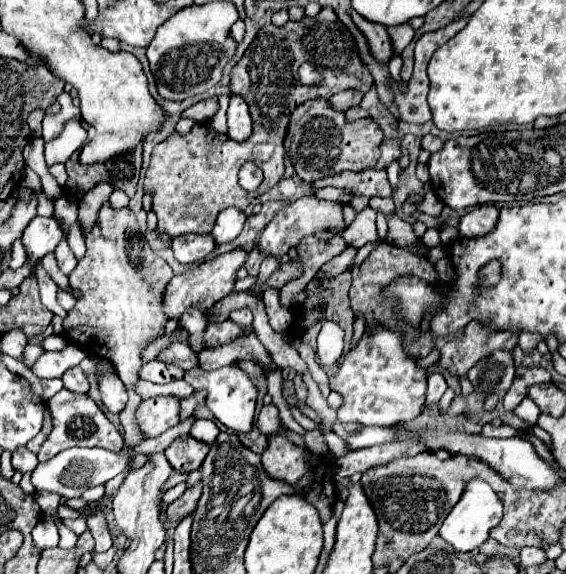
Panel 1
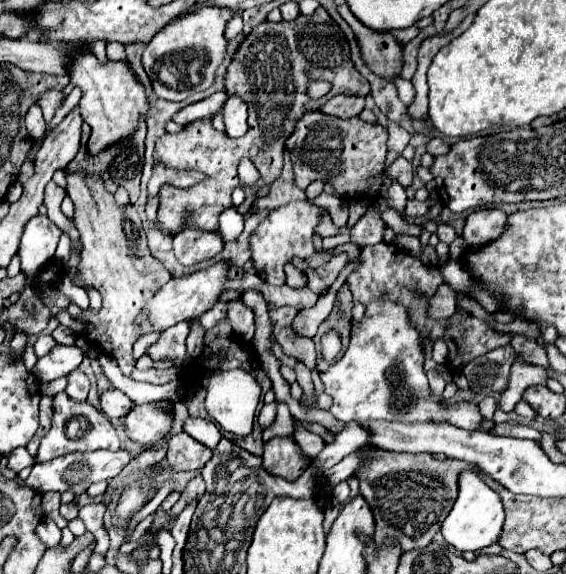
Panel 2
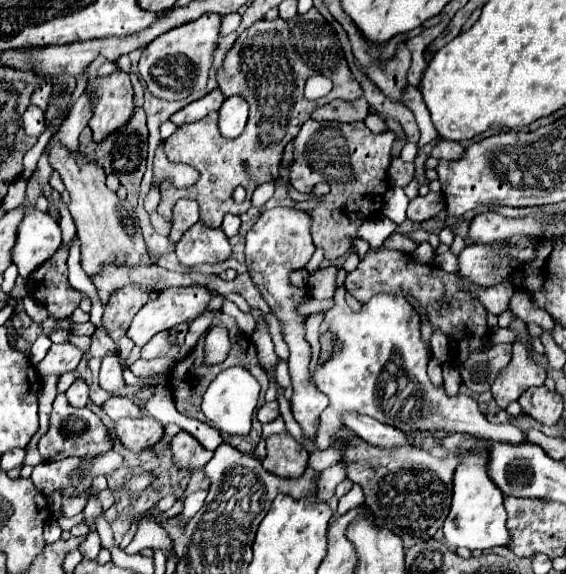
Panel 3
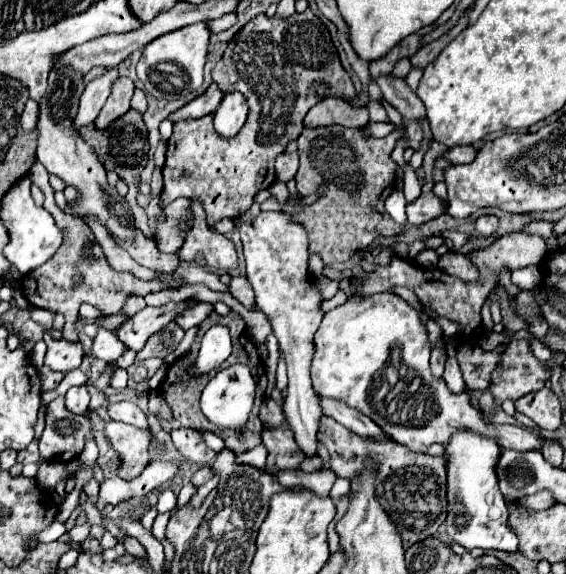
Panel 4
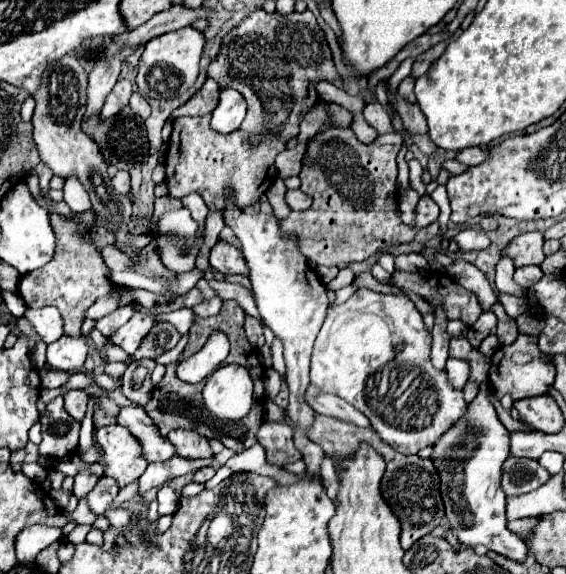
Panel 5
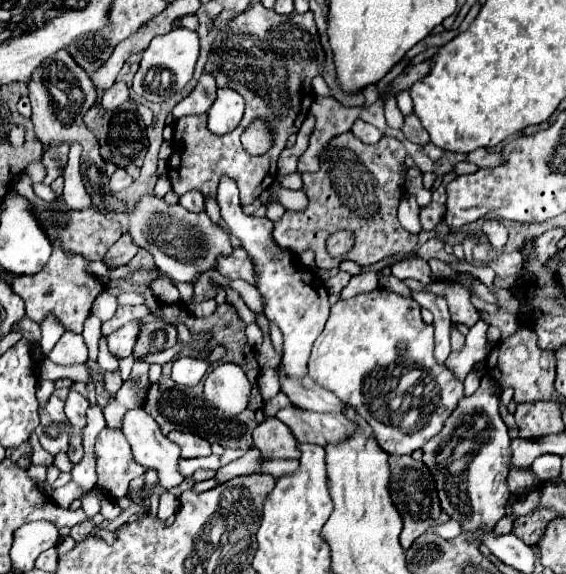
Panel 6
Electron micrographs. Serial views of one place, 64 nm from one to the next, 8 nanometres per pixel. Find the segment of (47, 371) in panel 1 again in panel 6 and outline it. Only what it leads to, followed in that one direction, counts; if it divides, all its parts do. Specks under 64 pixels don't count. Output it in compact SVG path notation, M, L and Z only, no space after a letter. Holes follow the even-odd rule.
M66 330L48 358L56 364L62 364L62 366L84 364L88 360L88 350L86 350L84 338L80 334L74 334L74 332Z

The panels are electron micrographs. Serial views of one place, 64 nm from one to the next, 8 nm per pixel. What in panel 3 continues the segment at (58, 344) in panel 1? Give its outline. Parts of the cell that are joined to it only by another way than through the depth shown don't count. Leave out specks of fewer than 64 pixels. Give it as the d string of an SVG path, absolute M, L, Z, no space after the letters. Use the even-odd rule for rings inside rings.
M40 336L40 338L32 344L32 350L30 350L30 362L32 362L34 366L38 366L38 364L42 362L42 358L46 356L46 352L48 352L50 346L52 346L50 338L48 338L48 336Z

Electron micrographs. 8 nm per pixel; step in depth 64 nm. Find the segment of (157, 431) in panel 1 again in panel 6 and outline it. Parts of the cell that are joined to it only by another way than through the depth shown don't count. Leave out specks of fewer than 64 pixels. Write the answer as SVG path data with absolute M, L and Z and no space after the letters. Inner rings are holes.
M104 428L94 444L96 456L96 486L106 488L108 498L120 500L128 494L130 480L144 474L144 468L132 460L132 450L128 448L128 440L124 440L122 432L112 432Z

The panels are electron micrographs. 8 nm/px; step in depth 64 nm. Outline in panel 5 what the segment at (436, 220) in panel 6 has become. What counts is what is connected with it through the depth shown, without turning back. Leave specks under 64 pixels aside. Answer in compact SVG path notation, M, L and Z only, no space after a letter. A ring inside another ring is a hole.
M430 196L420 198L420 202L416 206L416 226L424 228L424 226L436 222L438 220L438 214L440 214L440 210L438 210L436 202Z

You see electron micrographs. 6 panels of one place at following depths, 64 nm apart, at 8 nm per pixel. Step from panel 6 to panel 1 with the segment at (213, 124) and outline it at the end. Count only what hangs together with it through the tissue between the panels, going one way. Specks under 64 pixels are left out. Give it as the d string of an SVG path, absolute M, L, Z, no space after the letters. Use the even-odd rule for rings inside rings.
M230 96L228 106L228 136L232 140L246 140L252 134L252 120L246 102L240 96Z

